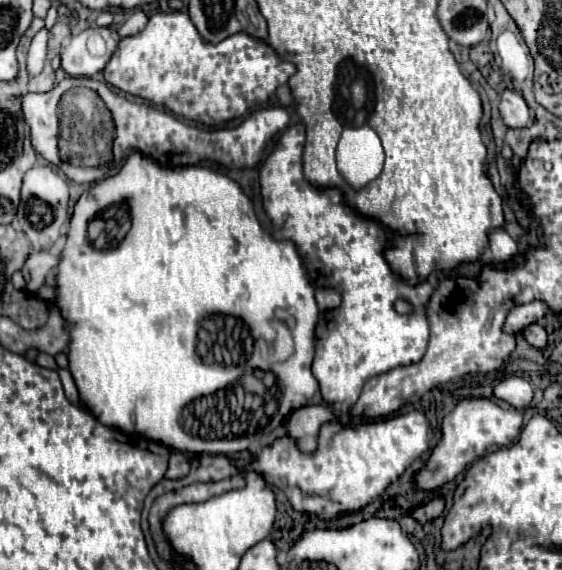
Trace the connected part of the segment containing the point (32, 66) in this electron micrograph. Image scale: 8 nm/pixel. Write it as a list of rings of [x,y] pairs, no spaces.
[[[40,29],[34,39],[32,39],[32,45],[30,45],[30,51],[28,51],[28,59],[26,59],[26,69],[28,73],[34,77],[42,71],[44,67],[44,61],[46,61],[46,41],[48,41],[48,31],[46,29]]]

